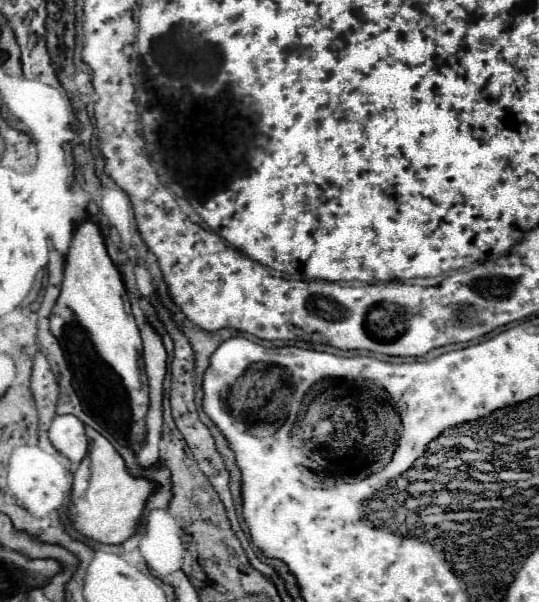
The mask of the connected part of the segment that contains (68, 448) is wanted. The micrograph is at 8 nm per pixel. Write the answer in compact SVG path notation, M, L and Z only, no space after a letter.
M57 415L49 427L49 439L57 451L79 463L89 449L85 425L75 415Z

